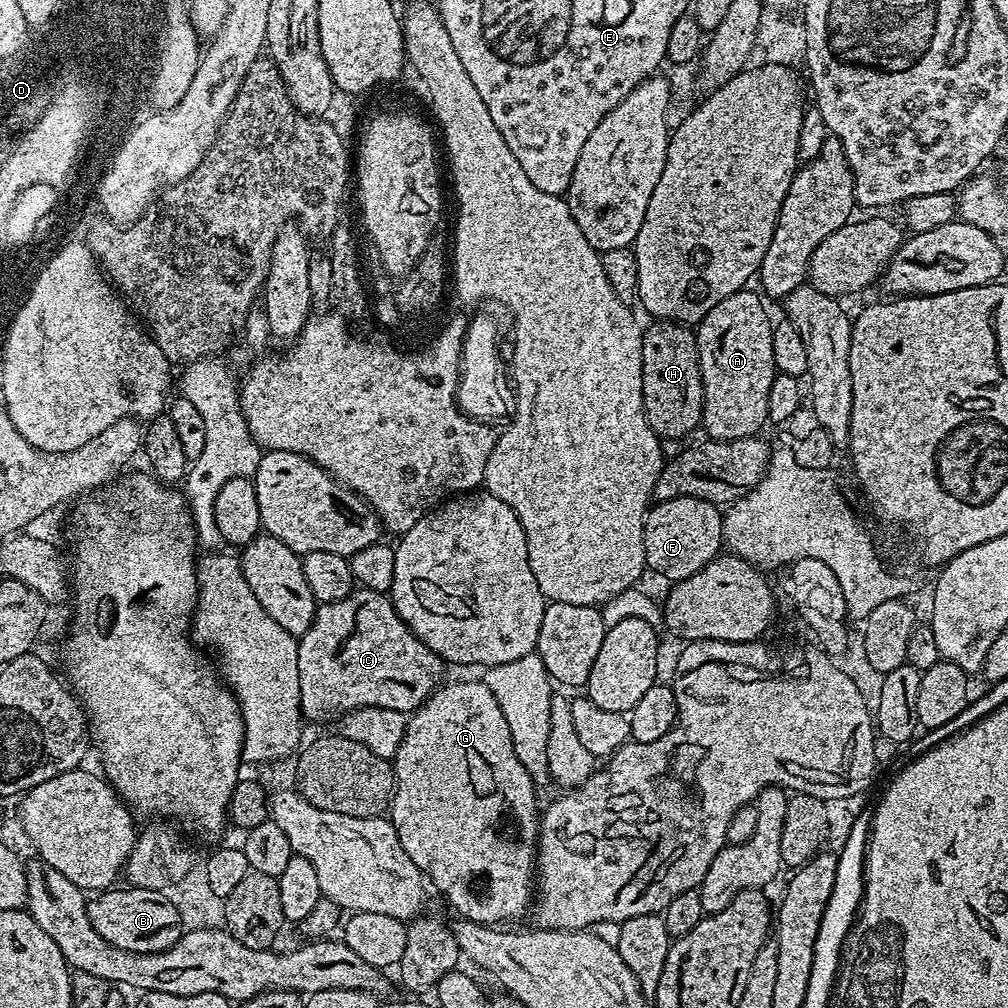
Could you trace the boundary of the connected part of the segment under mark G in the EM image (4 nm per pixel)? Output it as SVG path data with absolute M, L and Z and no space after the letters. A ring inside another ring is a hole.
M479 679L456 680L453 684L445 683L436 689L421 708L408 716L406 734L396 751L392 769L396 775L396 790L392 794L390 819L398 834L398 842L402 842L402 850L410 854L410 862L418 866L425 877L448 899L450 907L456 911L457 917L468 920L471 924L486 924L500 926L503 920L516 920L529 911L534 900L534 869L536 868L536 853L538 851L538 829L541 813L536 812L537 781L518 762L518 754L514 754L514 742L510 742L510 726L506 726L506 718L502 715L502 706L490 694L490 690Z

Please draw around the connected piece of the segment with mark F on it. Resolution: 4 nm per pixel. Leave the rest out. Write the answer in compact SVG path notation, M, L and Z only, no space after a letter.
M679 496L678 498L670 498L669 500L662 500L653 503L649 507L648 514L644 518L644 545L646 546L646 565L649 569L652 568L660 576L665 576L668 582L675 582L677 580L685 580L690 578L690 574L698 574L698 570L705 568L709 562L721 555L722 545L724 544L724 518L721 509L717 505L706 502L702 498L692 498L690 496Z

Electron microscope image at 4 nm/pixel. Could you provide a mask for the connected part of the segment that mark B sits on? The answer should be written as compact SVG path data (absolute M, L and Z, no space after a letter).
M113 886L103 892L95 893L88 900L88 918L90 926L106 938L118 950L131 952L161 952L182 935L181 920L178 910L172 902L163 897L158 890L133 888L131 886Z

